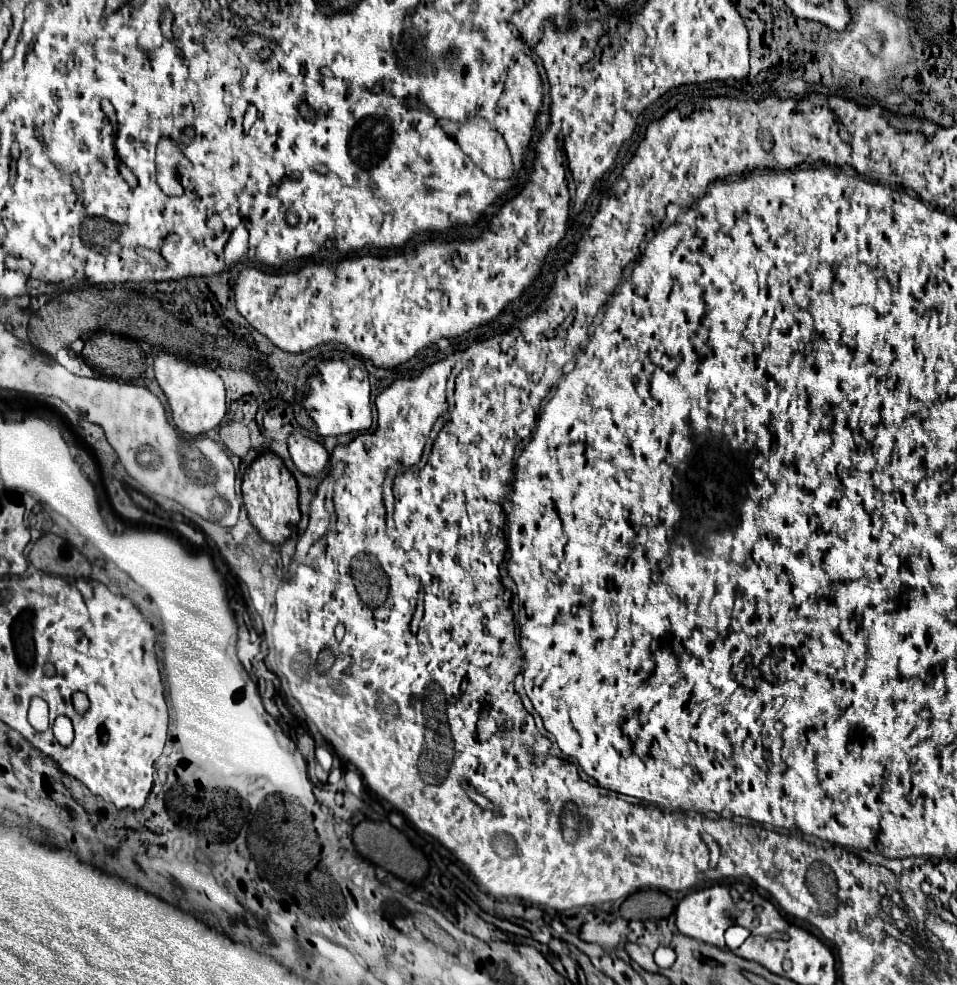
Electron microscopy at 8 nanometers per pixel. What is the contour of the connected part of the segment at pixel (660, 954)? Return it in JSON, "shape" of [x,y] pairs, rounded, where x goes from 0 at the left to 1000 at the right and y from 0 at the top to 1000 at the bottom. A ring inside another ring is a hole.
{"shape":[[[688,961],[688,963],[683,965],[683,976],[685,976],[692,984],[698,984],[698,982],[704,980],[706,968],[704,968],[700,961]]]}

